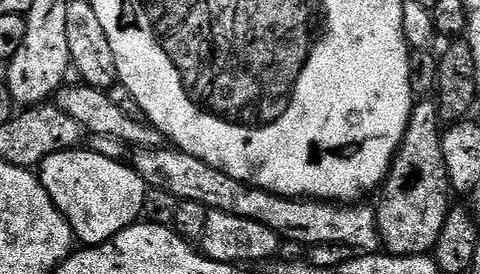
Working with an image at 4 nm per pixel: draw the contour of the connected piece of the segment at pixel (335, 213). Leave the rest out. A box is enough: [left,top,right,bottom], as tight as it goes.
[130,148,381,252]

